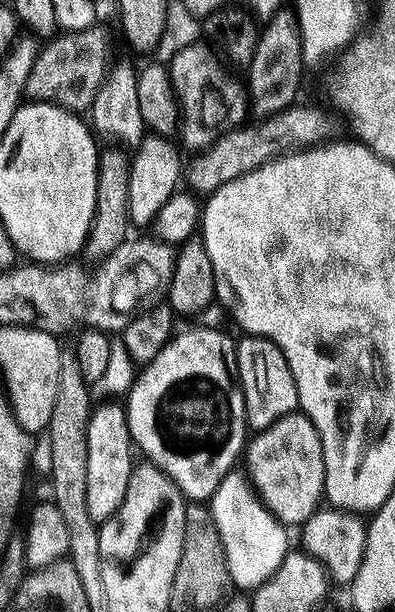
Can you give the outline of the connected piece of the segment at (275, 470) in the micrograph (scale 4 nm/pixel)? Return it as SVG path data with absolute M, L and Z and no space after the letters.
M296 413L277 421L269 429L258 432L245 448L245 464L251 474L250 486L259 495L259 500L277 517L277 521L288 529L302 528L320 510L326 493L325 453L321 445L321 433L308 415Z

